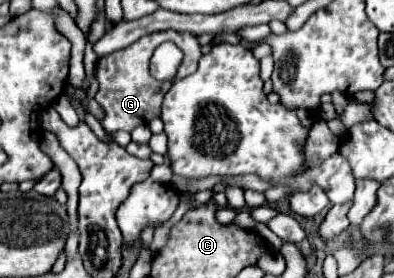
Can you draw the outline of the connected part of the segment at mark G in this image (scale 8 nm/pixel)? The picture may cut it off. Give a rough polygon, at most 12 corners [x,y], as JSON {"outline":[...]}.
{"outline":[[157,31],[99,59],[105,133],[159,117],[171,83],[149,83],[163,41],[183,51],[175,79],[201,57],[197,37]]}

